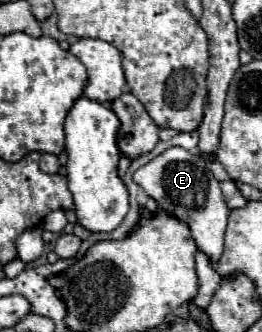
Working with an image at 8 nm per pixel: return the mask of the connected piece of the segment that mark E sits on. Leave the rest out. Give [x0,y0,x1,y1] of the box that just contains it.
[133,147,229,259]

